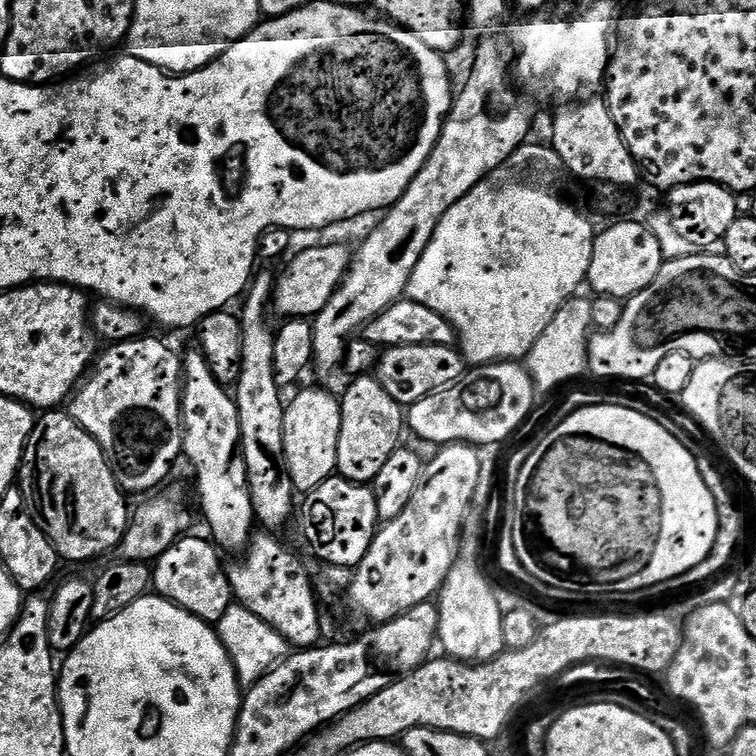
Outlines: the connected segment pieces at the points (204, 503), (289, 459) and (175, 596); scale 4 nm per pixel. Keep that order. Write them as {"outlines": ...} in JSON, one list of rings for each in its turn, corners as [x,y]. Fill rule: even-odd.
{"outlines":[[[[192,350],[182,360],[186,379],[182,384],[180,405],[184,415],[184,451],[196,471],[196,492],[200,495],[200,508],[208,523],[211,539],[221,549],[242,550],[254,534],[252,524],[257,523],[256,511],[250,498],[246,462],[240,452],[240,419],[235,399],[225,385],[219,384],[198,350]]],[[[304,388],[284,409],[284,453],[286,470],[297,493],[313,492],[332,479],[338,462],[338,430],[342,430],[340,401],[320,388]]],[[[192,535],[181,536],[154,561],[152,588],[155,595],[215,626],[234,603],[228,569],[225,561],[220,561],[221,549],[211,539]]]]}

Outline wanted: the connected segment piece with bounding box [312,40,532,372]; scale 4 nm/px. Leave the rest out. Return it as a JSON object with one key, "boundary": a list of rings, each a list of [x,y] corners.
{"boundary":[[[482,41],[476,48],[472,73],[464,89],[455,93],[452,109],[444,119],[442,134],[430,158],[422,170],[418,170],[402,198],[379,217],[380,225],[361,242],[360,249],[355,249],[347,276],[330,302],[314,317],[312,359],[318,371],[332,372],[343,365],[349,338],[355,337],[364,325],[407,293],[414,266],[418,266],[446,210],[493,172],[505,167],[529,139],[532,104],[512,92],[508,76],[510,80],[510,60],[500,53],[499,42]]]}

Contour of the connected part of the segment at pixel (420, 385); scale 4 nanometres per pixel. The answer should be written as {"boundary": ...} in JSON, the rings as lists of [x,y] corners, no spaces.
{"boundary":[[[394,346],[381,351],[376,362],[376,381],[402,406],[407,406],[426,398],[440,388],[455,384],[466,371],[466,361],[455,347],[446,346]]]}

